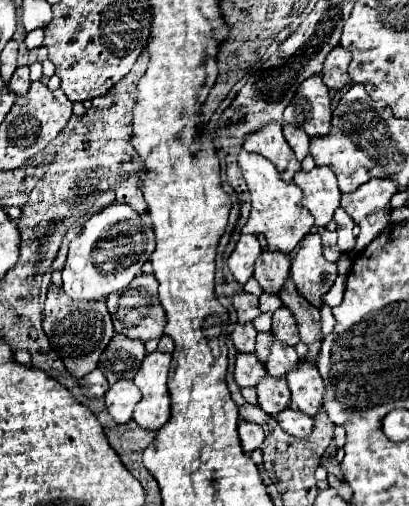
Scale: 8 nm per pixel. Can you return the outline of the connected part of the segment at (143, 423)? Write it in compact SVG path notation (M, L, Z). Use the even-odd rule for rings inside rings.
M158 350L146 354L134 376L134 384L140 388L142 400L132 418L144 430L158 432L170 420L170 392L166 388L170 360L170 354Z

